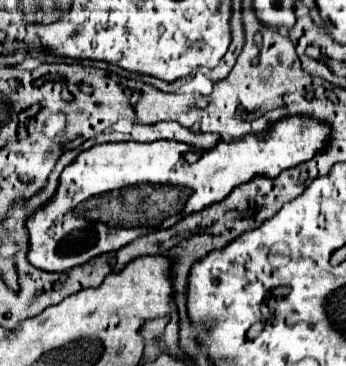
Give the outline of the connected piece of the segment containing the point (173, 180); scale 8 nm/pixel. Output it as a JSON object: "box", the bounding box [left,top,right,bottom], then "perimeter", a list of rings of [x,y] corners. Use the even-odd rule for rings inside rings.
{"box":[25,116,329,272],"perimeter":[[[291,116],[279,120],[265,140],[257,140],[251,134],[245,140],[219,142],[211,150],[197,150],[175,140],[157,140],[151,144],[135,144],[135,142],[95,144],[93,148],[81,152],[71,164],[65,166],[53,198],[49,198],[39,210],[35,210],[25,220],[25,228],[29,234],[27,260],[35,268],[47,272],[65,272],[71,266],[83,264],[101,252],[117,250],[143,234],[173,226],[187,214],[203,210],[205,206],[223,200],[235,186],[249,182],[253,176],[275,178],[285,168],[297,166],[313,158],[315,152],[321,152],[325,148],[327,138],[329,128],[323,122],[305,116]],[[93,196],[101,196],[101,200],[85,202]]]}

